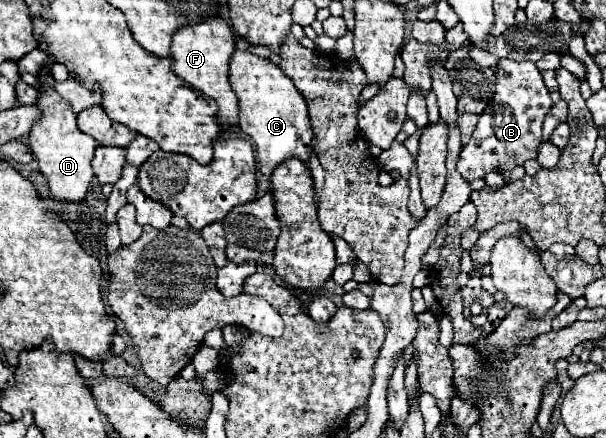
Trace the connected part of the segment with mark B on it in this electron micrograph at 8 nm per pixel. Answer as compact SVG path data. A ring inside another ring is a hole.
M501 59L495 67L495 77L493 99L479 115L469 143L459 153L457 171L467 181L483 179L491 171L505 173L523 165L527 159L535 159L541 143L541 125L553 105L543 77L531 61L517 63L513 59Z

